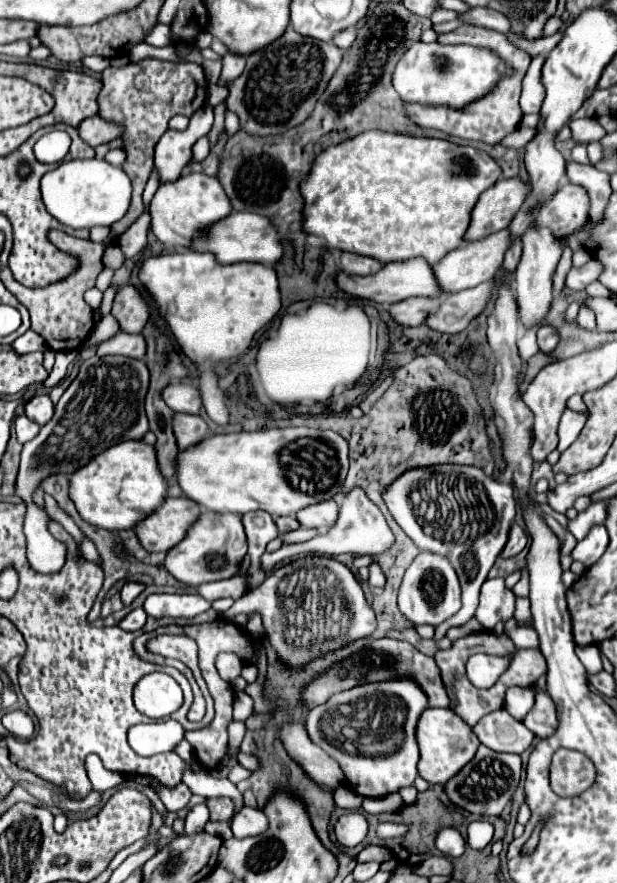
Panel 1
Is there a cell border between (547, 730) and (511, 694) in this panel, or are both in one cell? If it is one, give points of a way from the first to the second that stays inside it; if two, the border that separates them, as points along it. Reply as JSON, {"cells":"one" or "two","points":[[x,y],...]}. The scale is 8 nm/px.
{"cells":"two","points":[[523,722],[524,717],[526,717],[526,715],[530,712],[530,709],[532,709],[532,707],[534,706],[535,687]]}

